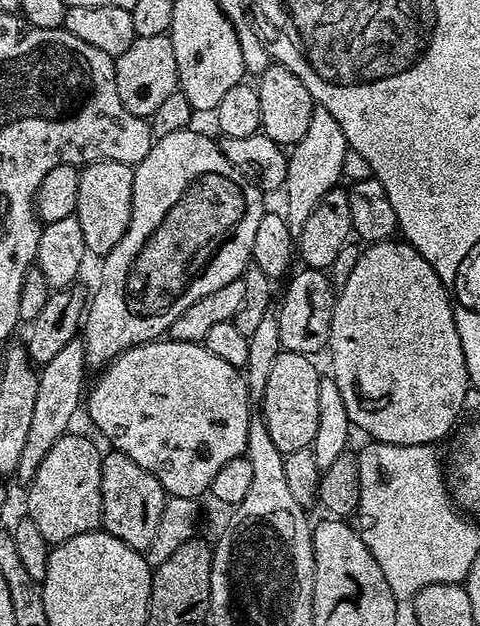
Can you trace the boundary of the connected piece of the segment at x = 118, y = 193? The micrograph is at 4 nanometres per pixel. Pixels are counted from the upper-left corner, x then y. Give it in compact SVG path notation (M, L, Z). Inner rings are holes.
M95 161L79 169L77 201L73 215L81 225L87 253L96 259L102 259L109 251L113 251L113 247L129 227L134 174L132 166L116 161Z

